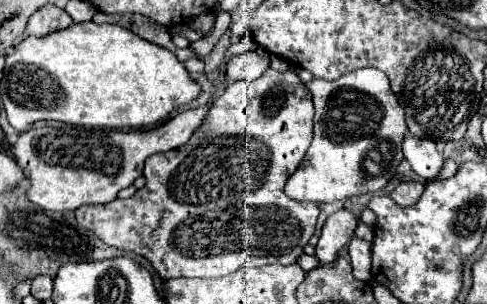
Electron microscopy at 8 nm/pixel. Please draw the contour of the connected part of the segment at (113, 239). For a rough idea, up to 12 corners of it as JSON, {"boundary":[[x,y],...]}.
{"boundary":[[299,75],[235,81],[131,199],[79,207],[161,279],[291,265],[317,203]]}

